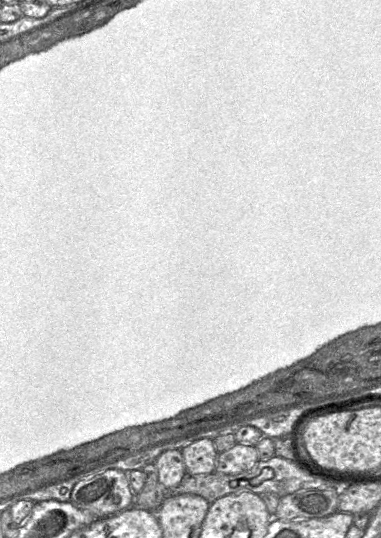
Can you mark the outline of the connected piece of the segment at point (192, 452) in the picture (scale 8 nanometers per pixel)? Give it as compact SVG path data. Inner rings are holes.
M203 439L181 450L186 475L208 475L216 472L218 452L213 440Z

